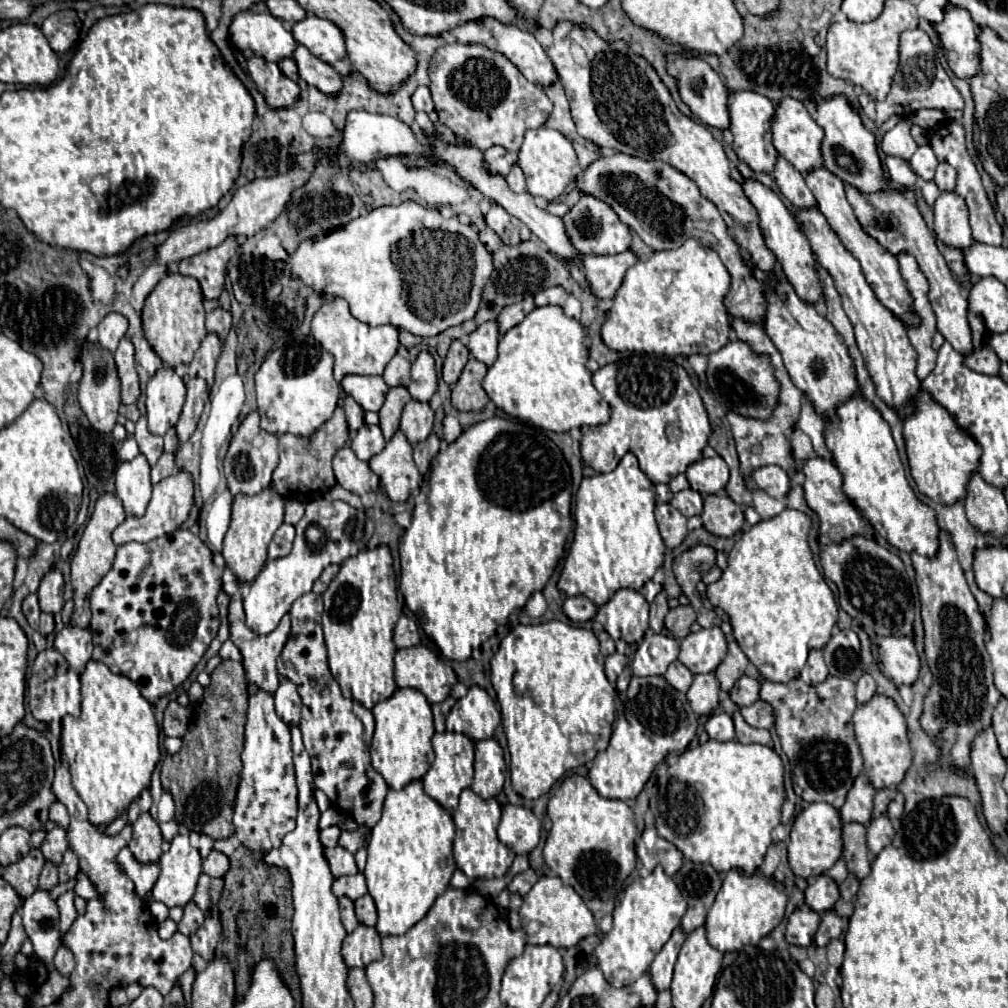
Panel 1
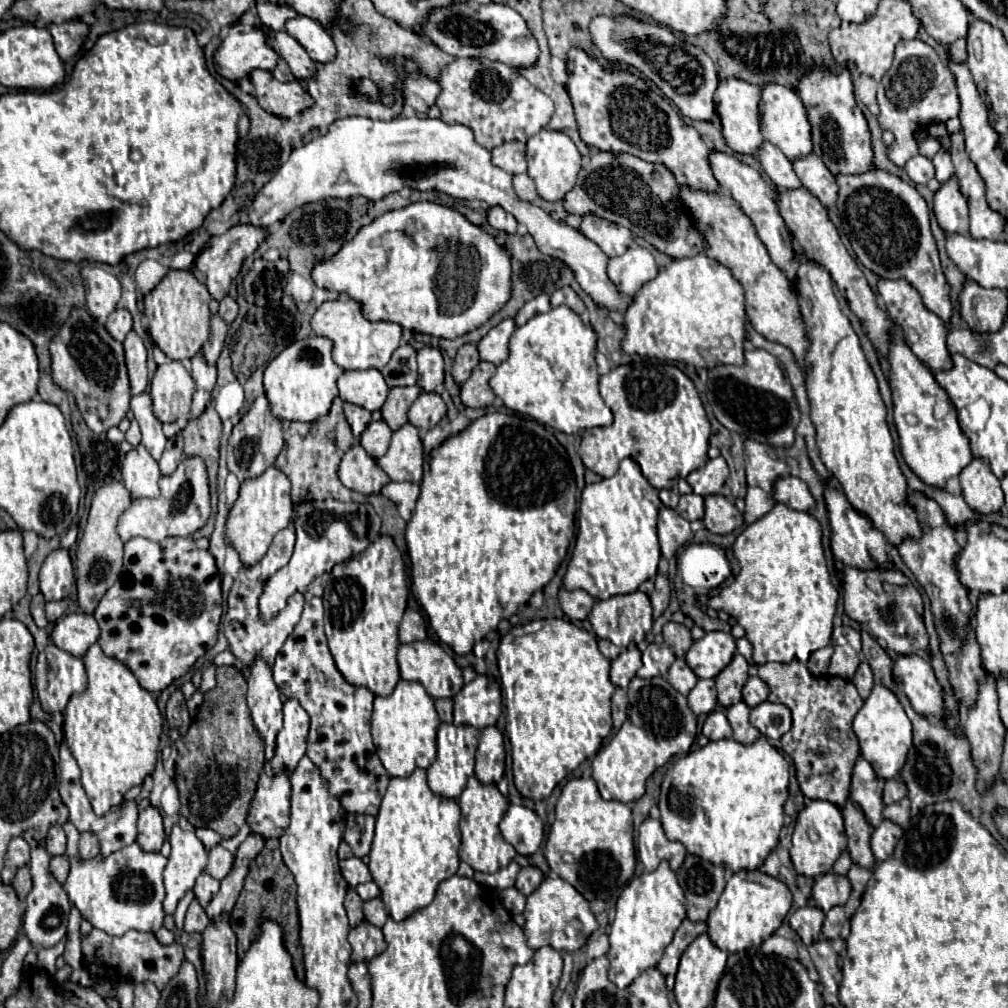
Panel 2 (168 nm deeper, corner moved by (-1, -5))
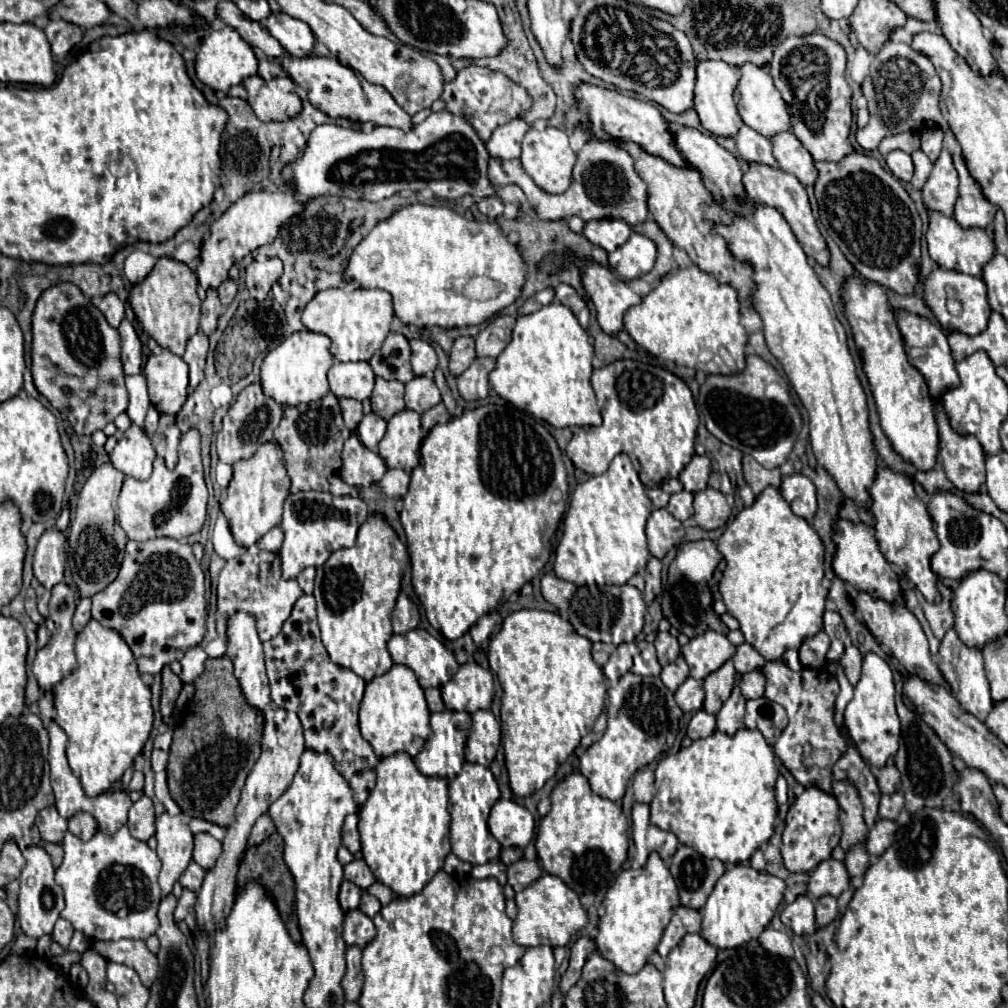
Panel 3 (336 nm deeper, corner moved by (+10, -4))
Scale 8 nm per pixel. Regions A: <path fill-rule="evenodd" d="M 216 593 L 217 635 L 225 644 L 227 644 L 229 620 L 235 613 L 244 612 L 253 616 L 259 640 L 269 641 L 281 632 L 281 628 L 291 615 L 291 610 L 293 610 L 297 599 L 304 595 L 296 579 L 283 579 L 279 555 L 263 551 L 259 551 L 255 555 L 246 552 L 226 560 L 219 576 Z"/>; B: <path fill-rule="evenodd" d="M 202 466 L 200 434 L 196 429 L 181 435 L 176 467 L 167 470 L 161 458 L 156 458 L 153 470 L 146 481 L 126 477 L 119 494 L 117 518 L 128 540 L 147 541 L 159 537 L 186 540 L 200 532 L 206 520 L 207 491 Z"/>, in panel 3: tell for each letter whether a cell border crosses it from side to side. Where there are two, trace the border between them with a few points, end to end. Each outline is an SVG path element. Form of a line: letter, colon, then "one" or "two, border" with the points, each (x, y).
A: one
B: one

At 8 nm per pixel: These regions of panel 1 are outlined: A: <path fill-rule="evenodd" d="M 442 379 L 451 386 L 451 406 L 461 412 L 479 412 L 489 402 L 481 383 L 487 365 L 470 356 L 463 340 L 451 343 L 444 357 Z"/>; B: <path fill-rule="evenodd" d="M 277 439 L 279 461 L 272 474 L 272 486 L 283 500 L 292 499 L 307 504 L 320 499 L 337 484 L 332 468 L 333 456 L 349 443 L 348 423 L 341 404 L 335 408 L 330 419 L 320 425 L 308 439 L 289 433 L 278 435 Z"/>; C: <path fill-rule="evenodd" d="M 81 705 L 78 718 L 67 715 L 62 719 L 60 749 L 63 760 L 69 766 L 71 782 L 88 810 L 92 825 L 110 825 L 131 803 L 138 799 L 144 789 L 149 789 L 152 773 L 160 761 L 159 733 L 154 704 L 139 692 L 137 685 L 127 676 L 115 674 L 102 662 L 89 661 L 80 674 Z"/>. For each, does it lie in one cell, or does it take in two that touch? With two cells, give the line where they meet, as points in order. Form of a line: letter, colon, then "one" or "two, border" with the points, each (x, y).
A: two, border (470, 356), (462, 367), (460, 375), (451, 386)
B: one
C: one

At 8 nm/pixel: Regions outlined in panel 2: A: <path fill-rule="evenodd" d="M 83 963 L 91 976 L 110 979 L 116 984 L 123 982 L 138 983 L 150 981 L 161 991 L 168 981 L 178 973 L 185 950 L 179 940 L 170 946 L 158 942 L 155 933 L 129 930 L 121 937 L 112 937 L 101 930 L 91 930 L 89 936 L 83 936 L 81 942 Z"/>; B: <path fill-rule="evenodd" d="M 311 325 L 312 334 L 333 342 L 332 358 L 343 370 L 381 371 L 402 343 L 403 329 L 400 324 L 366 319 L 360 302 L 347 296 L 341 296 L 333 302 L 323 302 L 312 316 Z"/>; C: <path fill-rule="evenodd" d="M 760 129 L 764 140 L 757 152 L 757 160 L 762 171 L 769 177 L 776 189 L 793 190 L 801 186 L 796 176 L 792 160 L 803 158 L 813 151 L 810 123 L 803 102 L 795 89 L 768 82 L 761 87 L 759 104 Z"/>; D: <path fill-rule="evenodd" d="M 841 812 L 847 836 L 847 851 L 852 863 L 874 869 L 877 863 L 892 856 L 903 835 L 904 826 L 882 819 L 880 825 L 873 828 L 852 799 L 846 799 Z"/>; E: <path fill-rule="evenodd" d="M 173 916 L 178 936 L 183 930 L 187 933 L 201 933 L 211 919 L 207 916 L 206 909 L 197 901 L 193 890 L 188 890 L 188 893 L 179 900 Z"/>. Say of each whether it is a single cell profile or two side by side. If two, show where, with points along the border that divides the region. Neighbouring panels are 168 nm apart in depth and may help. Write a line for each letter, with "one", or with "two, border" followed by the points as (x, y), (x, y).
A: one
B: one
C: two, border (764, 139), (773, 143), (790, 161)
D: two, border (873, 828), (870, 835), (870, 849), (877, 862)
E: two, border (194, 896), (185, 911), (182, 922), (183, 929)

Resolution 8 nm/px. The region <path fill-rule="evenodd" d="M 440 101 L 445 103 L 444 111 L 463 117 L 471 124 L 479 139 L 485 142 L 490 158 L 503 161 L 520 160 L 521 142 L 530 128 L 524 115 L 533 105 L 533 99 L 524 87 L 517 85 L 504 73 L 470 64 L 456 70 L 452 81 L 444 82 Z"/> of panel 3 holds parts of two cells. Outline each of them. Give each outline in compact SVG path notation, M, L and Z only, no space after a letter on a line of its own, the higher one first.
M477 64L456 70L453 80L444 82L440 101L445 103L444 111L463 117L484 142L489 141L498 127L507 125L513 119L524 118L533 105L533 99L524 87L517 85L504 73Z
M524 118L513 119L507 125L498 127L489 141L485 142L490 158L503 161L520 160L521 142L529 128L530 125Z

